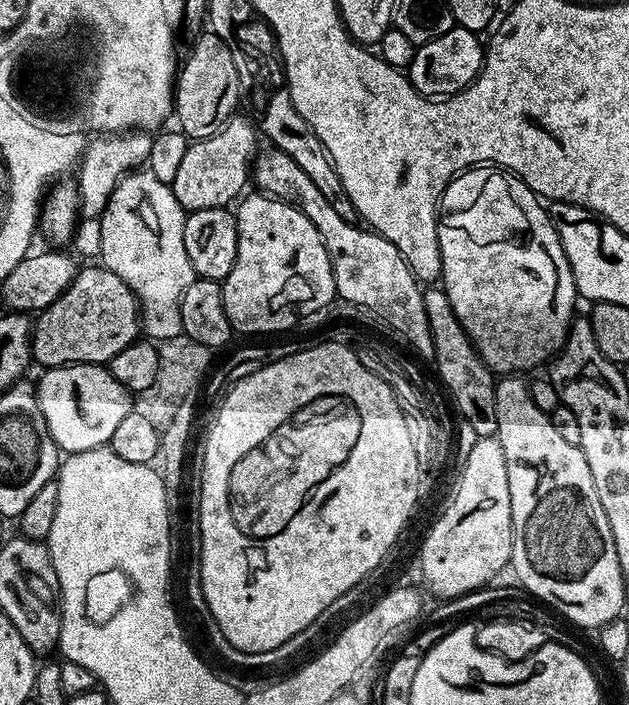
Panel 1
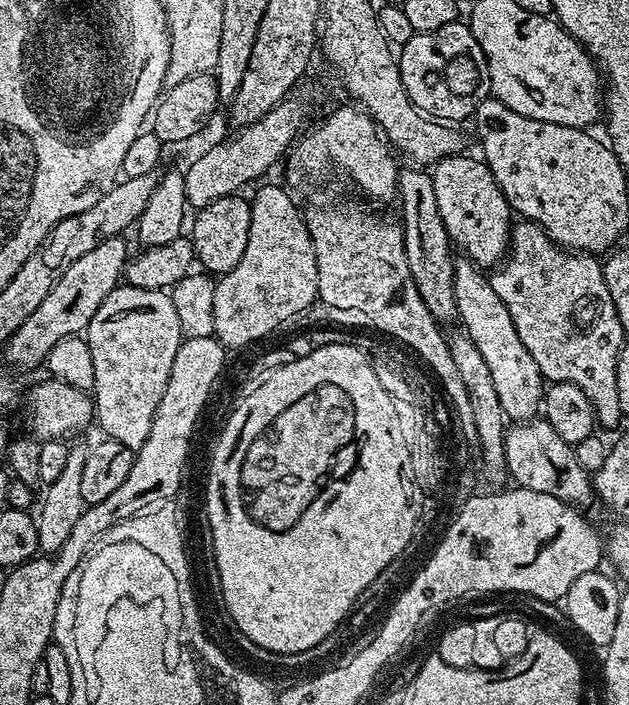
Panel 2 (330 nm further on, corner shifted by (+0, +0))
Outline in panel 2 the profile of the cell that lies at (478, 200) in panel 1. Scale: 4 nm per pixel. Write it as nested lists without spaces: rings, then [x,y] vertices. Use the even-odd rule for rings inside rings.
[[[464,155],[445,156],[431,169],[434,198],[438,202],[438,214],[442,214],[442,222],[448,231],[449,240],[459,251],[461,248],[464,251],[461,253],[471,260],[477,268],[488,270],[499,265],[508,251],[508,241],[514,227],[514,213],[508,207],[506,198],[494,178],[494,174],[488,169],[483,159],[476,157],[475,160],[472,156]]]

